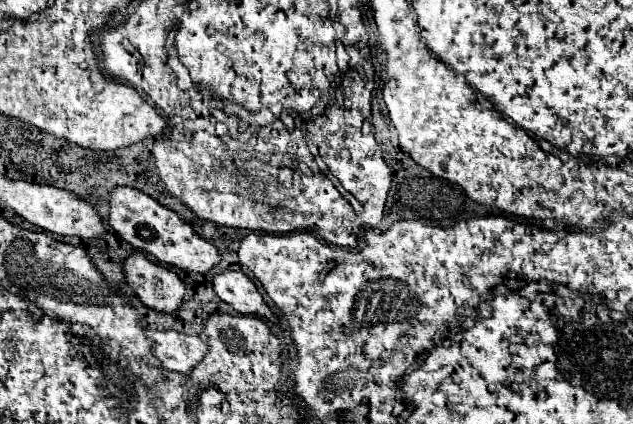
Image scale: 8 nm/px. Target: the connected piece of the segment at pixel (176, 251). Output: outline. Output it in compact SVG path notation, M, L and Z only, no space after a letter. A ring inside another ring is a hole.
M126 186L112 190L108 224L130 246L134 246L140 252L152 254L156 260L164 264L190 270L190 272L198 272L198 274L206 274L220 262L218 248L212 242L200 238L192 230L192 226L186 224L176 212L164 208L162 204L158 204L154 198L150 198L148 194L140 190L126 188Z

